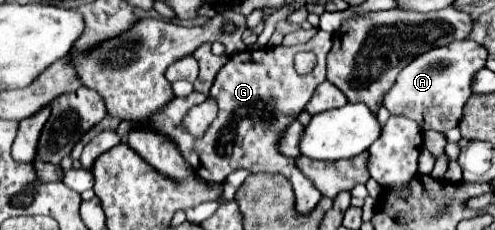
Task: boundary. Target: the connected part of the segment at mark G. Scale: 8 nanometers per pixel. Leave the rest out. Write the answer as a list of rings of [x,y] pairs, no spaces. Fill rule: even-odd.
[[[319,30],[307,44],[299,44],[291,48],[279,45],[255,52],[243,50],[231,54],[227,64],[215,76],[217,80],[215,102],[219,106],[217,118],[211,122],[211,126],[201,138],[191,136],[183,126],[183,116],[189,112],[187,100],[193,100],[193,106],[207,100],[207,96],[199,96],[195,92],[187,98],[175,98],[173,102],[169,102],[159,114],[151,116],[151,122],[159,130],[163,130],[163,134],[171,136],[173,142],[177,142],[179,150],[183,152],[189,166],[199,178],[221,184],[233,170],[239,168],[273,170],[291,180],[297,196],[297,208],[301,210],[301,214],[307,214],[321,200],[321,192],[297,168],[293,158],[279,154],[277,144],[279,138],[285,134],[287,126],[297,120],[297,116],[301,114],[301,110],[305,110],[317,86],[325,80],[325,56],[329,50],[331,50],[331,34]],[[301,50],[311,50],[317,54],[315,70],[305,76],[299,76],[293,66],[293,58]],[[253,116],[261,116],[261,118],[253,118]]]

